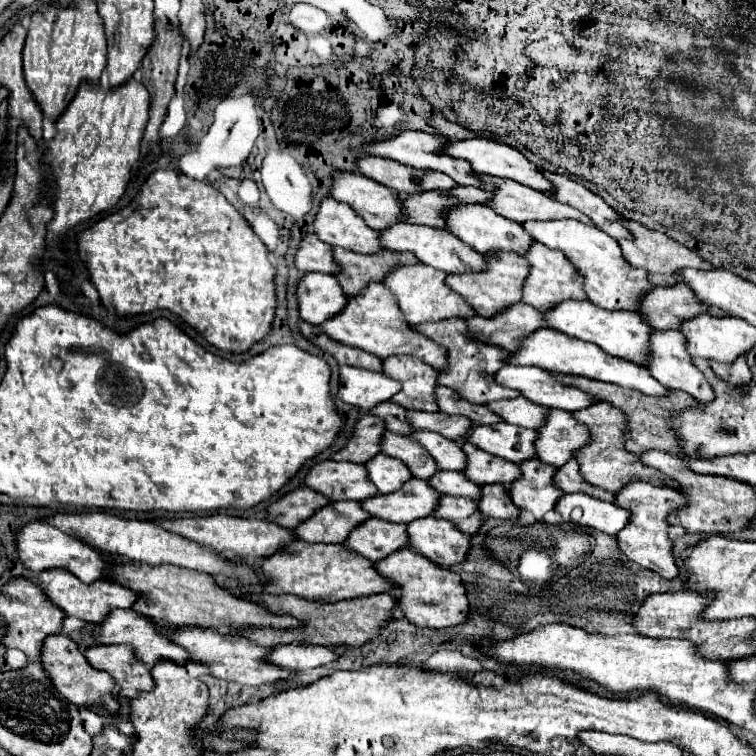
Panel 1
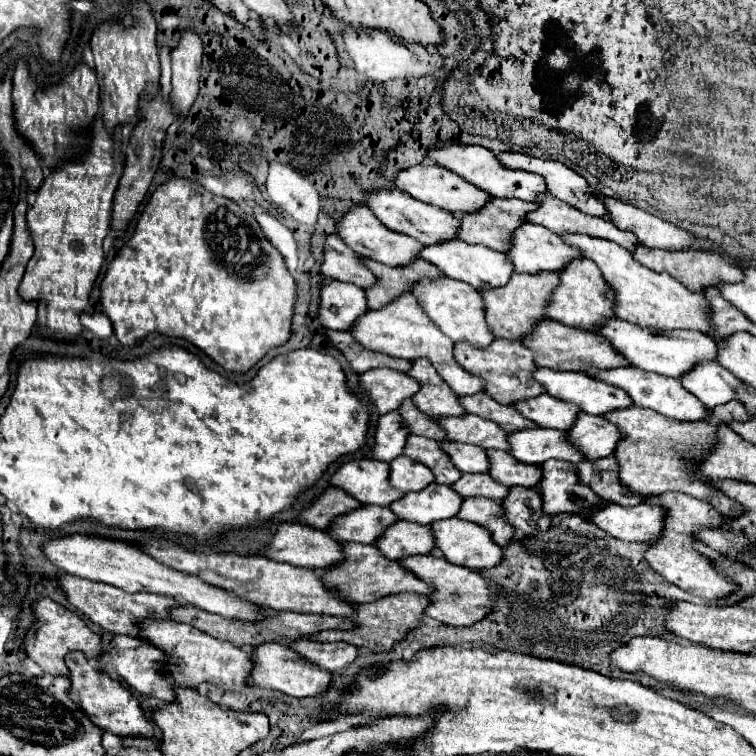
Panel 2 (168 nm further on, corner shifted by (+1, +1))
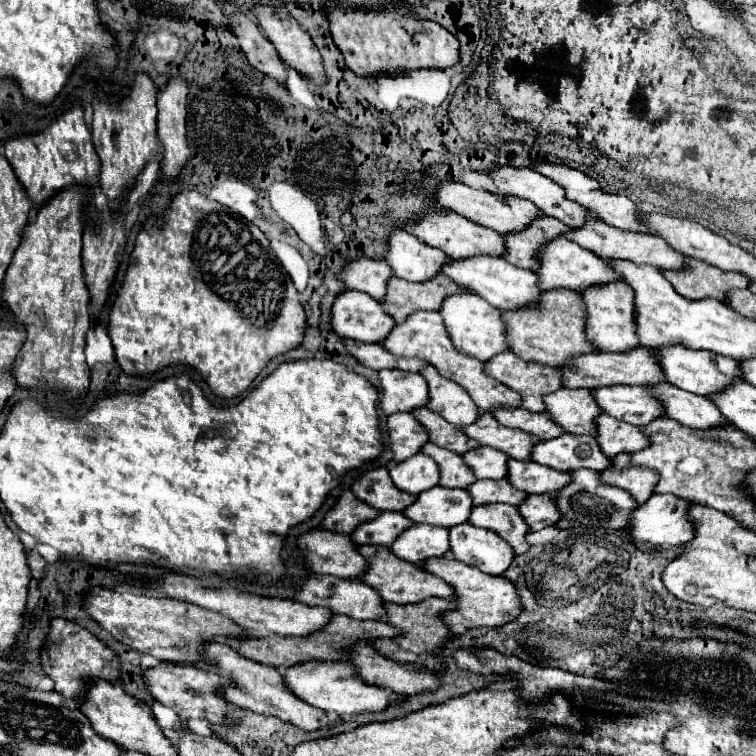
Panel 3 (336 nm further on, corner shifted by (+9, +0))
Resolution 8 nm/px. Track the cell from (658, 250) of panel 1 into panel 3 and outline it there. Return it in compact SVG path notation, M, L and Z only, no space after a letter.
M685 257L685 269L665 271L665 279L675 291L687 299L713 297L725 301L725 293L731 289L745 289L749 279L741 273L725 273L703 261Z

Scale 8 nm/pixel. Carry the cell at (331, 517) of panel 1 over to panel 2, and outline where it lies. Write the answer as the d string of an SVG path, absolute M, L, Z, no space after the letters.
M363 506L337 518L327 532L339 542L375 544L383 536L383 532L397 520L399 518L385 506Z

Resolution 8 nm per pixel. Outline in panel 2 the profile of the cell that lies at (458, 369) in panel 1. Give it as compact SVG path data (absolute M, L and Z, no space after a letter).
M493 340L493 344L485 350L473 348L471 344L455 344L457 362L473 376L481 376L487 384L487 394L493 396L499 404L515 404L521 400L529 400L541 396L545 388L535 380L533 372L537 364L533 360L533 352L523 344L509 344L509 340Z

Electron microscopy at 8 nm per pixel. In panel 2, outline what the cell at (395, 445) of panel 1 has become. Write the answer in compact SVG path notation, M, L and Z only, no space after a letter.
M411 434L403 454L417 460L417 462L427 464L431 468L431 472L435 474L435 482L451 486L461 478L461 472L455 468L451 458L441 450L437 440Z

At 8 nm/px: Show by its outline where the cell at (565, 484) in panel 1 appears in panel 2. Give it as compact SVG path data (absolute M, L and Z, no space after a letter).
M615 456L585 460L585 464L579 464L579 476L583 484L591 486L593 492L597 492L605 500L621 506L637 506L643 502L641 494L635 494L621 484Z

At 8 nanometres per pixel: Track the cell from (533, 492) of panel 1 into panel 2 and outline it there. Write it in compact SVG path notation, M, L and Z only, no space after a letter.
M547 460L543 464L543 480L537 488L543 496L543 510L551 516L587 516L593 510L611 504L597 496L587 484L579 482L577 464L569 464L563 460Z

